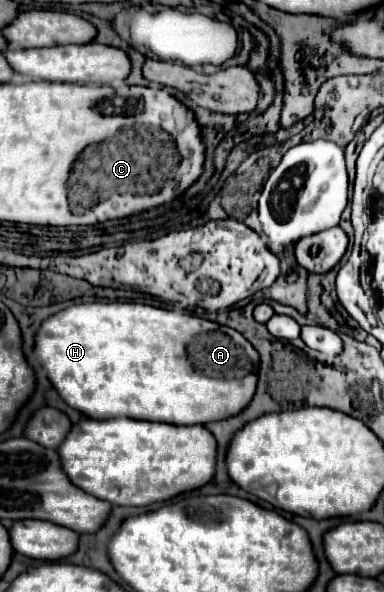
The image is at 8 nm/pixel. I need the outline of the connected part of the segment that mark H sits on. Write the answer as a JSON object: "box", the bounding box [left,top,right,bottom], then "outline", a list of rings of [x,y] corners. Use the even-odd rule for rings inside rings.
{"box":[36,302,258,425],"outline":[[[92,302],[72,305],[46,319],[36,335],[36,353],[48,379],[62,399],[92,419],[130,417],[144,421],[160,421],[174,425],[206,425],[222,421],[244,411],[256,393],[258,375],[250,373],[242,379],[214,379],[198,373],[186,355],[186,343],[202,333],[208,323],[200,317],[180,315],[176,311],[158,309],[136,302]]]}

